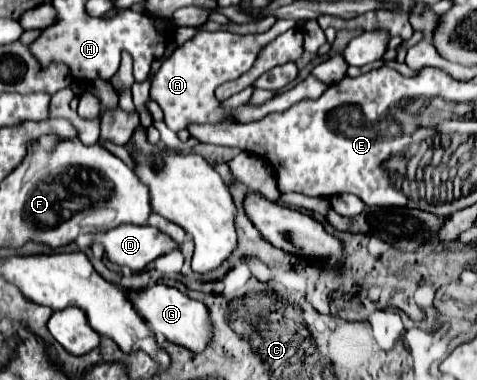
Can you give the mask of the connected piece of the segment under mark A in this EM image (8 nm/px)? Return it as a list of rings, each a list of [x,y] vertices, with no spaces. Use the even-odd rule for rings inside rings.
[[[277,19],[269,31],[257,33],[257,35],[237,35],[237,33],[227,33],[227,31],[213,31],[213,33],[199,31],[191,41],[185,41],[181,47],[177,47],[175,53],[167,61],[163,61],[161,69],[155,73],[151,81],[151,99],[155,99],[159,107],[163,109],[167,127],[177,133],[181,129],[187,129],[191,123],[213,123],[213,125],[221,121],[249,123],[249,121],[263,119],[267,113],[273,113],[273,111],[287,111],[289,107],[293,107],[295,103],[303,99],[319,99],[323,91],[327,89],[327,85],[319,83],[319,79],[315,79],[313,75],[297,83],[297,87],[291,87],[289,91],[273,99],[267,99],[261,105],[245,103],[233,109],[223,109],[221,101],[215,97],[215,89],[221,83],[233,81],[241,77],[245,71],[249,71],[259,51],[267,43],[271,43],[277,35],[281,35],[283,31],[291,27],[295,27],[293,19]]]

